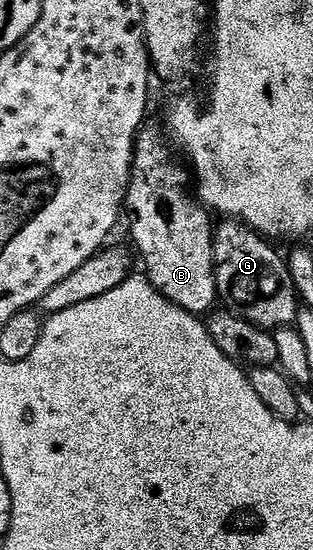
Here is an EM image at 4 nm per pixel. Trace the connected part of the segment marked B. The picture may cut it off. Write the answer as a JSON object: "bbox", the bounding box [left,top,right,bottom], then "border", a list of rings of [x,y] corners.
{"bbox":[126,126,219,317],"border":[[[144,126],[135,138],[135,157],[131,163],[131,181],[127,183],[126,215],[131,215],[131,240],[143,259],[142,271],[151,285],[169,302],[181,306],[190,316],[202,317],[216,307],[219,300],[215,259],[213,258],[213,216],[187,189],[189,172],[175,161],[176,153],[162,131]]]}

